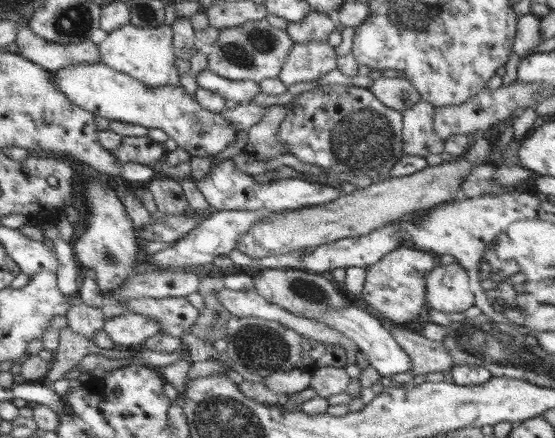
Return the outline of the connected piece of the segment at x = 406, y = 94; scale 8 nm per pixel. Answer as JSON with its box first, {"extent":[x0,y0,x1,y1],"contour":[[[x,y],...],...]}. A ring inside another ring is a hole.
{"extent":[368,76,421,112],"contour":[[[381,76],[373,82],[372,87],[368,89],[369,92],[385,106],[398,112],[411,108],[421,100],[414,86],[404,79]]]}

